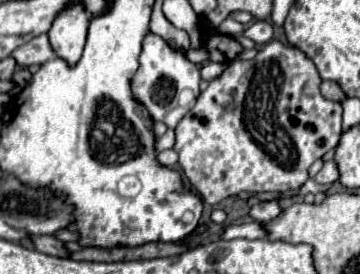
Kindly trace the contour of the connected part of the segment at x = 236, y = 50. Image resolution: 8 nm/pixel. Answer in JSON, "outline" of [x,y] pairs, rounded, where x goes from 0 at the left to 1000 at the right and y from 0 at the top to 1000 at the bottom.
{"outline":[[[553,66],[553,124],[564,153],[558,168],[575,182],[575,219],[586,226],[642,234],[675,190],[675,168],[647,131],[603,117],[603,102],[581,95],[581,80],[569,80],[564,66]]]}

